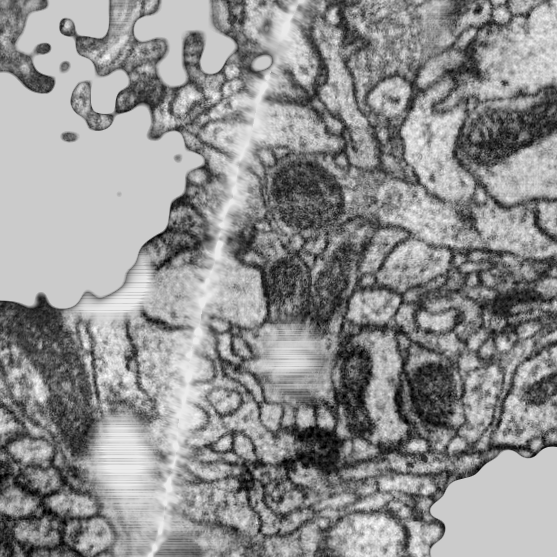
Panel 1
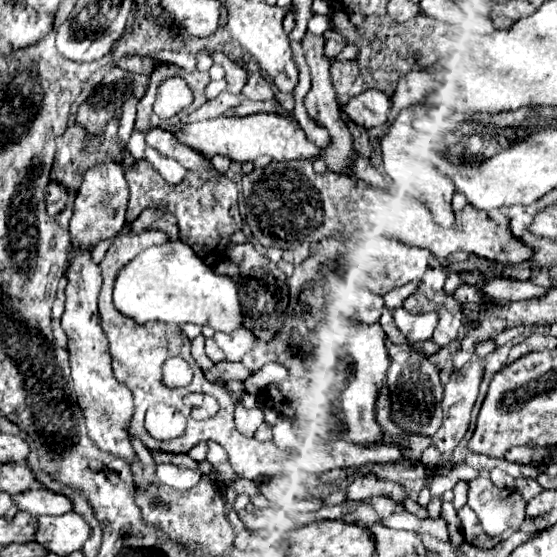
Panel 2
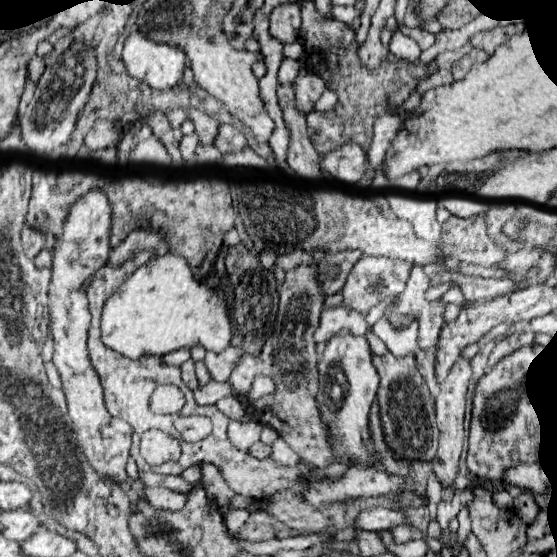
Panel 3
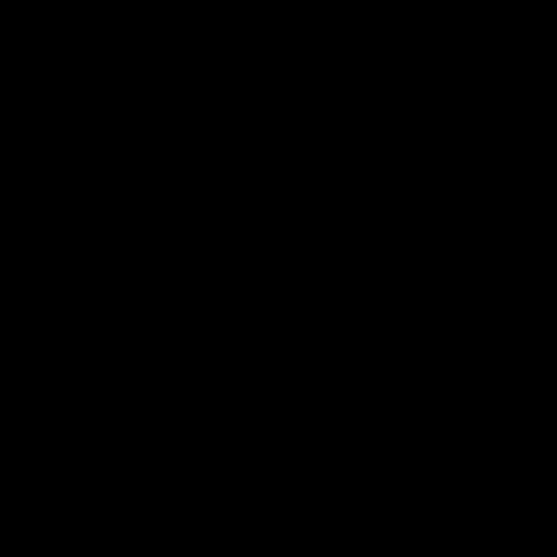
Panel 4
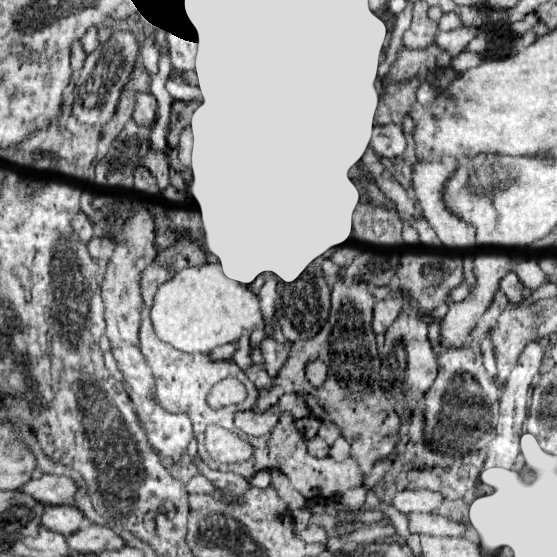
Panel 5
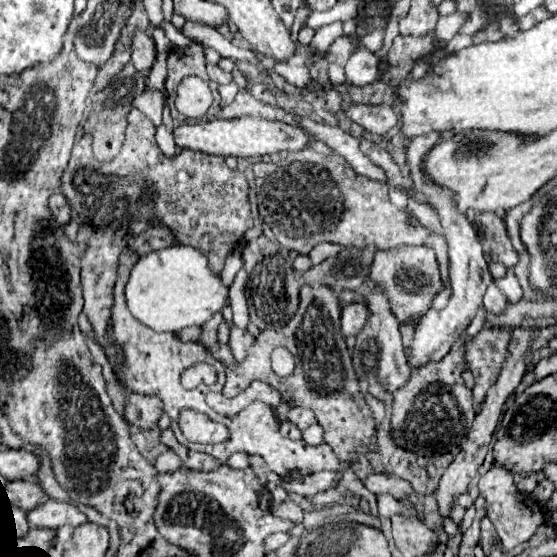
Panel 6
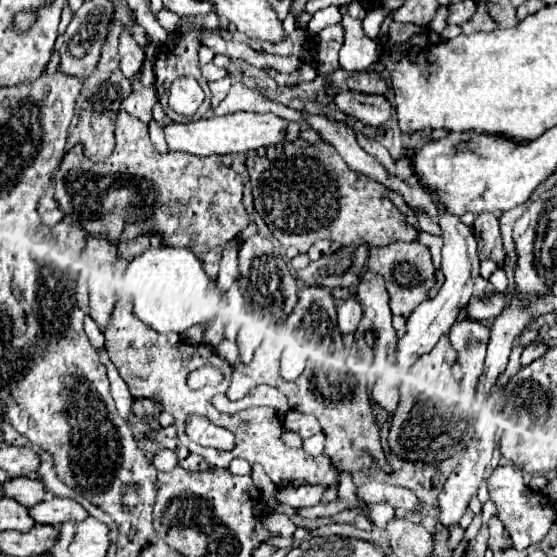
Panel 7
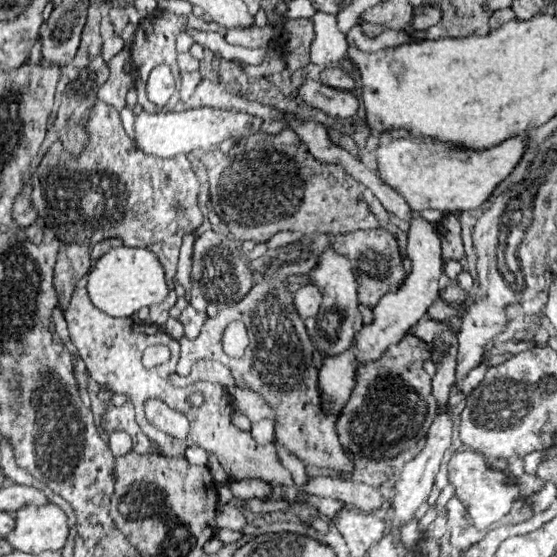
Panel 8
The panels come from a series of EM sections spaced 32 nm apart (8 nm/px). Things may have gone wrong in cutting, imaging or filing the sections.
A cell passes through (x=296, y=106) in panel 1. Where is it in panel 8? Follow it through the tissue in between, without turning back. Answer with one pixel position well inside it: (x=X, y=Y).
(x=168, y=135)

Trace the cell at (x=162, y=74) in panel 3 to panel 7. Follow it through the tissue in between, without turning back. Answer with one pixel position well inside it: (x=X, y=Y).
(x=178, y=1)

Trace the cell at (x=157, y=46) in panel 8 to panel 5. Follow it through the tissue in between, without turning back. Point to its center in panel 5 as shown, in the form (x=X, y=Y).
(x=184, y=113)

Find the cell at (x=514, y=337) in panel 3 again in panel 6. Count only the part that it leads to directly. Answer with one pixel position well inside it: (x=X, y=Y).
(x=552, y=365)

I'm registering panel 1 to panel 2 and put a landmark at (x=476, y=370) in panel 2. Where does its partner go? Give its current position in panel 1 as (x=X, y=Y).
(x=500, y=365)

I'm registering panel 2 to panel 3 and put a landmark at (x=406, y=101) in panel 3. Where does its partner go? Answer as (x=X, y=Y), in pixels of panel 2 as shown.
(x=438, y=59)

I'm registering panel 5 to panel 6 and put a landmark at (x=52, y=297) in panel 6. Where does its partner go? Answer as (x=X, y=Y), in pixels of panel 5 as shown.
(x=74, y=321)

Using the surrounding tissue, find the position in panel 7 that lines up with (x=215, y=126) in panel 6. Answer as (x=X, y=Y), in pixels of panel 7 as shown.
(x=209, y=124)

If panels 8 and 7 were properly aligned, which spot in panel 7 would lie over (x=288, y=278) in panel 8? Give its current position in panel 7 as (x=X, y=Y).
(x=329, y=293)

